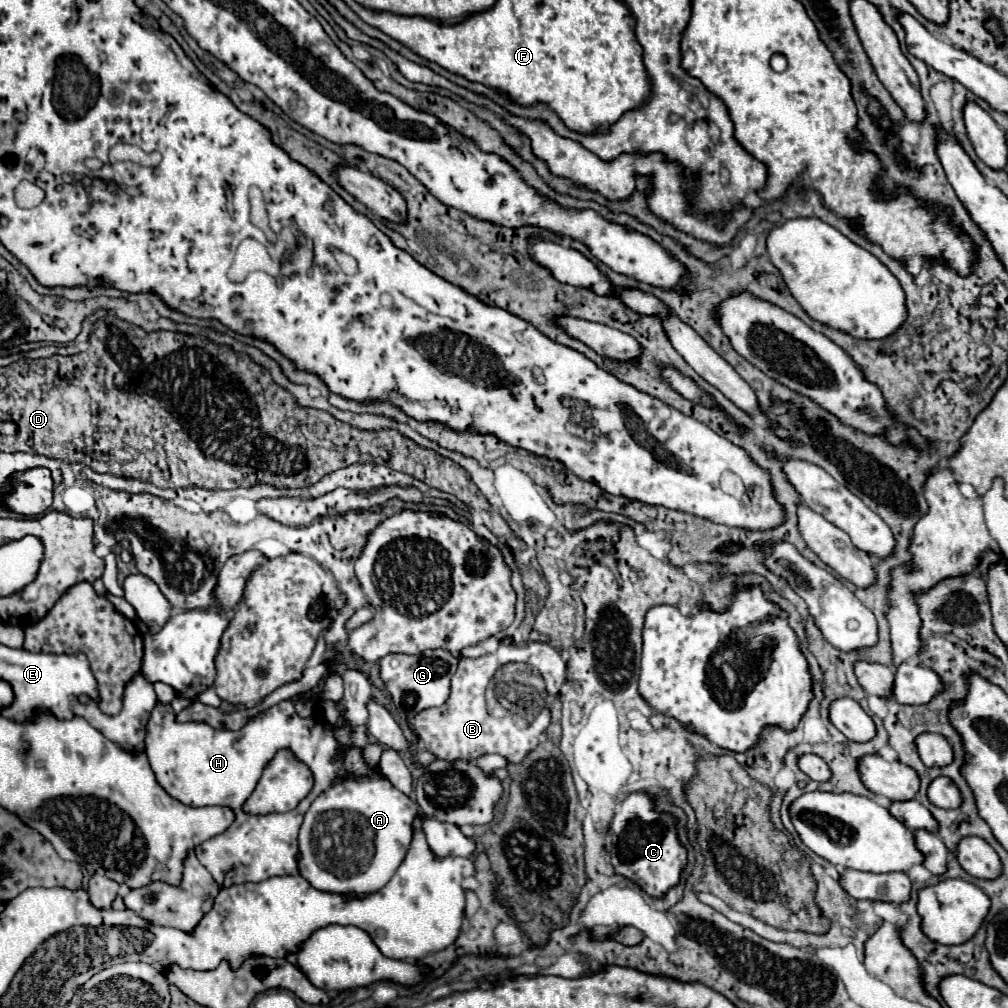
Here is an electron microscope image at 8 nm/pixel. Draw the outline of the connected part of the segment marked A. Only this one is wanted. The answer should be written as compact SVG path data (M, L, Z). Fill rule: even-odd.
M386 778L346 780L344 784L328 788L312 802L300 828L300 876L304 876L314 888L328 892L356 892L364 896L380 890L406 856L406 850L412 842L412 822L416 816L418 806Z

